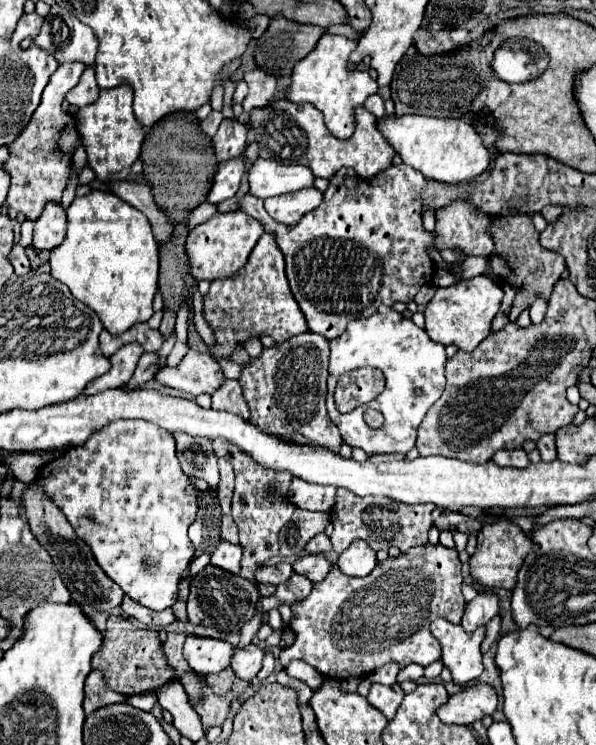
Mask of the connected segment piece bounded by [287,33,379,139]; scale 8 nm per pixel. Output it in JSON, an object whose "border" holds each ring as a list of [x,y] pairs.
{"border":[[[325,33],[315,49],[307,55],[307,59],[301,59],[291,75],[291,85],[289,85],[289,95],[293,103],[313,103],[325,117],[327,129],[335,137],[349,137],[353,133],[353,111],[355,107],[363,105],[363,101],[377,93],[377,81],[369,77],[369,73],[361,71],[351,71],[349,69],[349,55],[355,51],[357,41],[347,39],[343,35],[331,35]]]}

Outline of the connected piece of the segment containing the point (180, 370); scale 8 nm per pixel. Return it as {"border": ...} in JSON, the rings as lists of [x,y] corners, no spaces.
{"border":[[[189,349],[183,361],[177,367],[163,367],[153,377],[157,383],[175,387],[193,395],[209,393],[219,387],[223,379],[223,371],[217,361],[207,351]]]}

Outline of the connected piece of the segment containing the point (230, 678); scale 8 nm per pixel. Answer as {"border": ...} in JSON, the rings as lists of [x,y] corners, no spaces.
{"border":[[[225,667],[223,671],[219,671],[219,673],[215,673],[215,675],[207,675],[207,685],[209,685],[209,689],[211,689],[215,695],[225,695],[225,693],[229,693],[235,681],[237,681],[237,677],[235,677],[235,673],[233,673],[231,667]]]}

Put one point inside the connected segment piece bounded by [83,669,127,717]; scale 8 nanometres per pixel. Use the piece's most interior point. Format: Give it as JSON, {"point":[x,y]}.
{"point":[97,695]}

